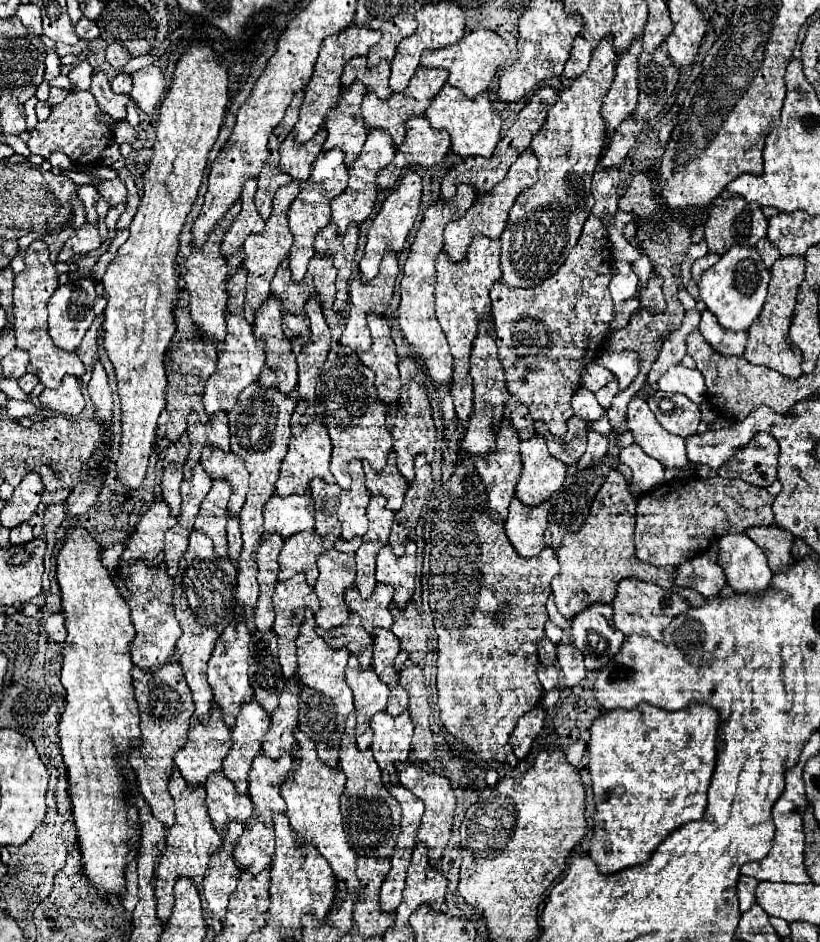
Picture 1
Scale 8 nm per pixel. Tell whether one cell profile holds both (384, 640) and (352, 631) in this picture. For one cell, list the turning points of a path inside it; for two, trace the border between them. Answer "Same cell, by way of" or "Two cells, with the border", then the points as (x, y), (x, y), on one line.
Two cells, with the border (371, 668), (374, 646), (374, 638), (372, 634)

